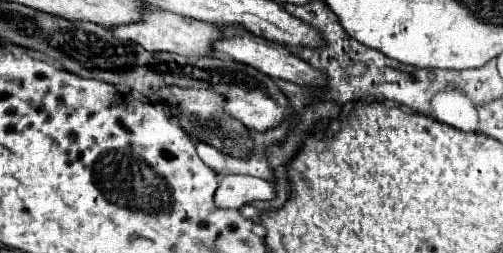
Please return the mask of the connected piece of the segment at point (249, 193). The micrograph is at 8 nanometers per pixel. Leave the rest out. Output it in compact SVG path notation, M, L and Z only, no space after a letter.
M227 174L221 178L215 192L215 204L219 208L241 208L257 200L273 200L275 188L261 178Z

